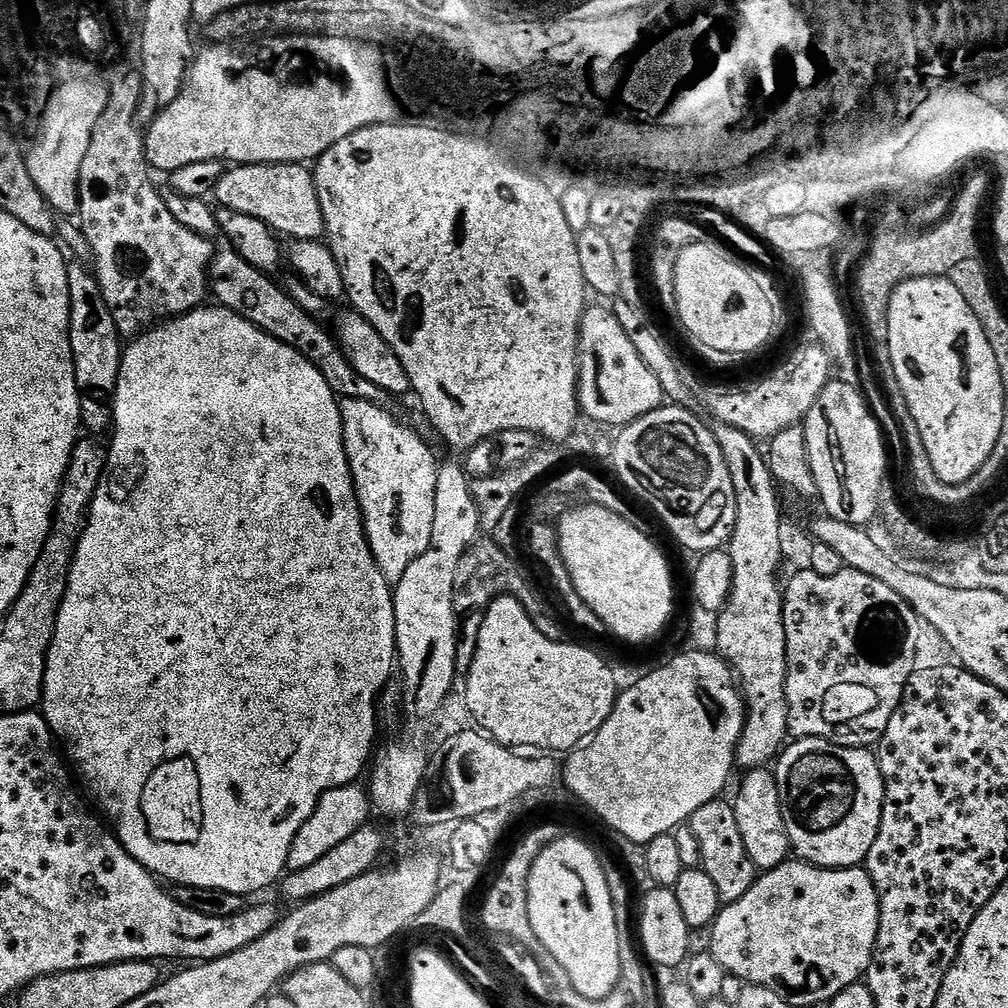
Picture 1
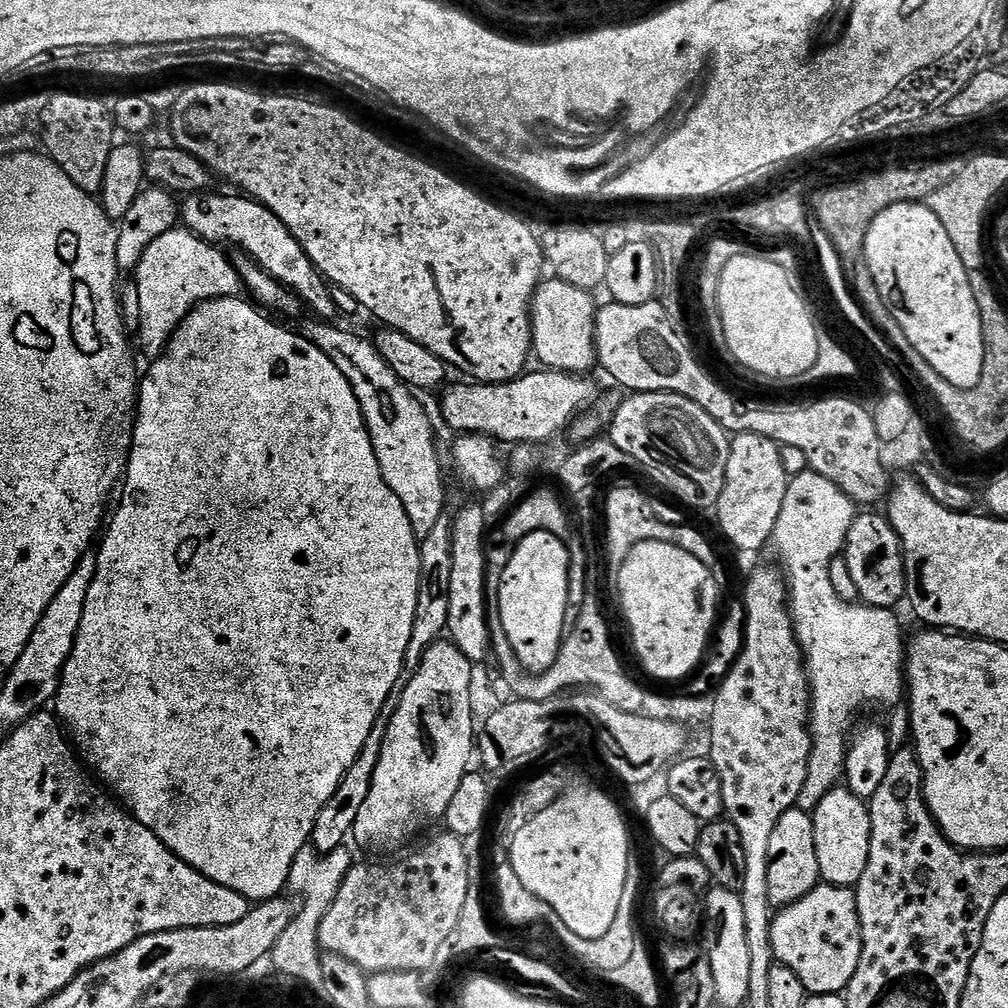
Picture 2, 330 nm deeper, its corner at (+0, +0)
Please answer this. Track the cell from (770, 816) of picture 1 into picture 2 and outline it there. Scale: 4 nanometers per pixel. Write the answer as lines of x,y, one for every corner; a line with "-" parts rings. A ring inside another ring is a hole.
798,807
786,810
786,814
778,818
778,826
774,826
774,835
770,838
768,876
770,902
776,910
789,908
794,902
806,898
806,894
821,883
818,850
814,850
814,822
809,813

